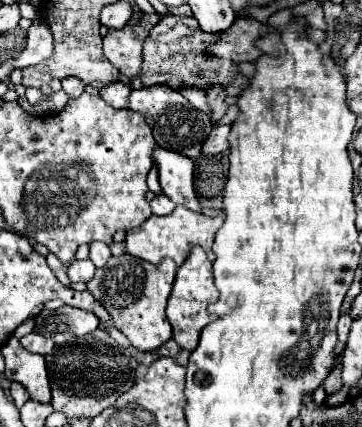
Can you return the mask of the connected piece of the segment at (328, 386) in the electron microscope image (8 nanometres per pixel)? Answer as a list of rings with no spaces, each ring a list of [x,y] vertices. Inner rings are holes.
[[[339,363],[333,367],[333,371],[329,373],[329,377],[323,381],[323,387],[325,387],[325,393],[327,393],[327,395],[341,391],[343,381],[341,381],[341,365],[339,365]]]

